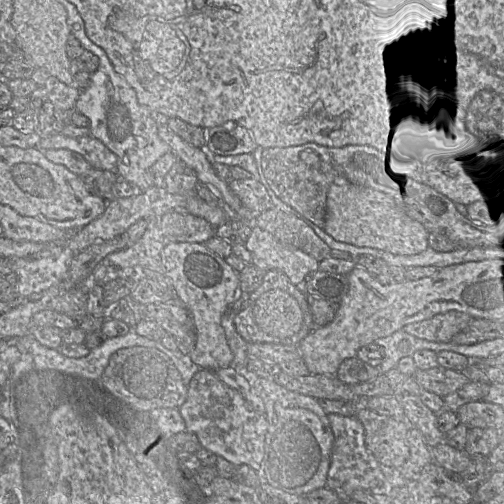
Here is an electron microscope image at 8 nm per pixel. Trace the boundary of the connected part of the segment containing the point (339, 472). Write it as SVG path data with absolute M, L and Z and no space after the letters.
M328 414L328 418L334 435L334 445L326 487L337 492L344 501L351 500L351 495L356 490L370 490L376 494L389 493L389 484L381 470L381 464L367 448L363 424L357 417Z

